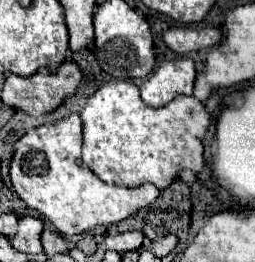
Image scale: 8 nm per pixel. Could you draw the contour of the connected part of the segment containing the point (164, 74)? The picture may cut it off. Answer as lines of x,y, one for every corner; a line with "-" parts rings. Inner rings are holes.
182,57
176,61
162,63
144,83
140,85
142,99
148,107
164,107
178,95
192,95
196,79
194,61
190,57

